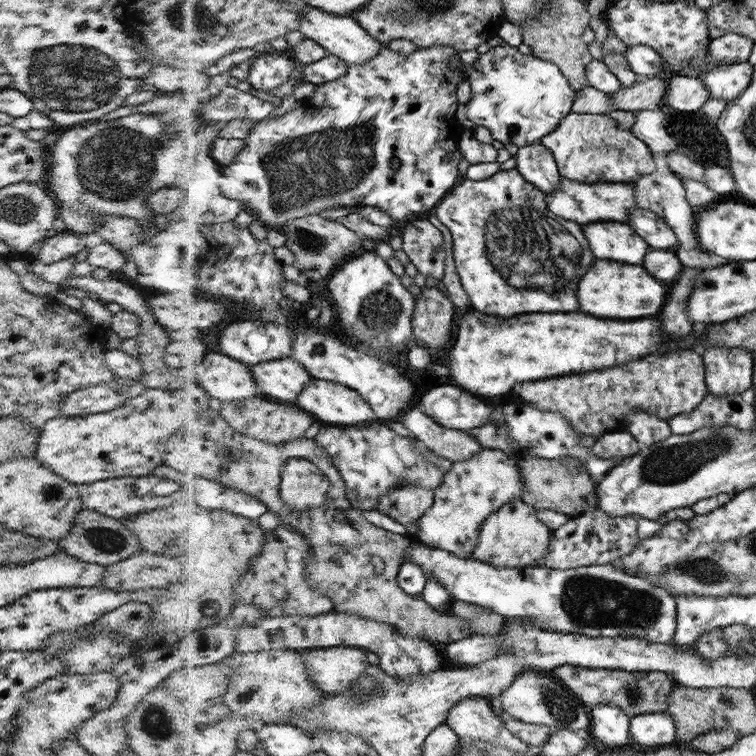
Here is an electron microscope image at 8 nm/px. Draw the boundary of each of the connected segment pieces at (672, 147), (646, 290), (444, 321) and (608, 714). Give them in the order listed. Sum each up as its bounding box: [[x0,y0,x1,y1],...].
[[631,108,678,156],[576,260,666,320],[415,286,456,351],[588,704,632,749]]

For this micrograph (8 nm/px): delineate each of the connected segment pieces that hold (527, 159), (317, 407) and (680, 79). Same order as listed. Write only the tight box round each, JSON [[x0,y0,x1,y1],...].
[[515,142,563,194],[299,379,378,426],[665,74,711,112]]

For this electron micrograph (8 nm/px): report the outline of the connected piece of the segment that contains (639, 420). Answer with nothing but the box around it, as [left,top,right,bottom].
[626,409,671,446]

